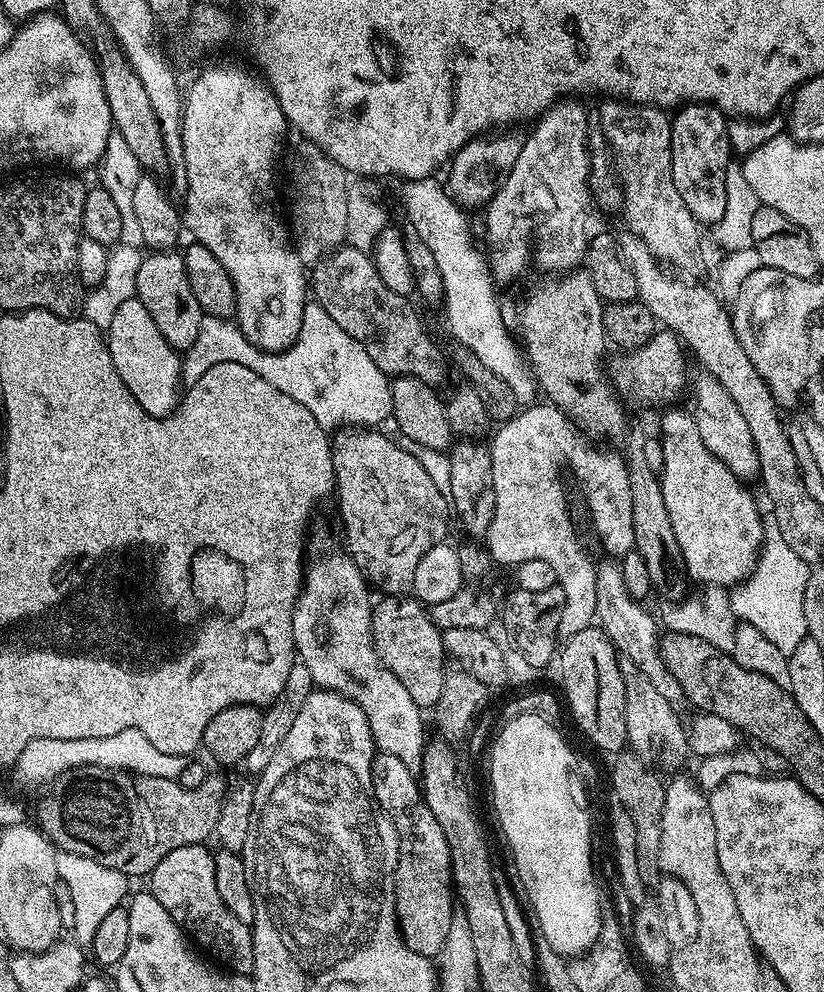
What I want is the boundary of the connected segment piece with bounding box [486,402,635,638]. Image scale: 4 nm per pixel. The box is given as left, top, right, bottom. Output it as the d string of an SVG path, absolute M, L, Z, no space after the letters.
M541 402L529 408L521 407L510 420L503 421L496 433L491 433L492 469L494 470L494 518L486 537L486 549L492 558L499 552L513 552L516 558L525 560L545 560L554 566L558 586L564 592L564 609L560 615L558 629L561 637L578 634L583 628L593 627L596 619L596 564L580 549L580 540L576 537L576 528L568 517L568 504L564 501L564 488L556 477L556 460L565 456L574 475L584 487L584 496L588 499L588 508L592 511L592 520L604 539L604 544L615 554L633 551L634 519L631 510L630 478L625 458L619 451L599 452L592 444L587 444L579 436L577 425L565 416L561 408Z

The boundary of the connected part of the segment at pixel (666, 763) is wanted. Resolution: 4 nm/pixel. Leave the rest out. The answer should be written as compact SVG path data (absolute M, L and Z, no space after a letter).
M620 656L619 661L622 690L626 694L626 738L631 750L649 761L657 760L664 768L678 767L684 760L680 744L689 743L685 721L680 721L676 713L679 711L662 698L662 693L652 685L650 678L646 678L646 674L642 674L642 670L638 670L638 666L634 666L634 662L630 662L630 658Z

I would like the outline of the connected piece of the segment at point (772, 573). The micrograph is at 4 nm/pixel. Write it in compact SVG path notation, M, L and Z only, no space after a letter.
M777 528L765 529L765 541L757 557L756 567L748 580L743 581L730 596L731 605L740 610L749 627L756 628L768 641L778 646L785 654L790 654L806 638L807 622L803 603L805 601L808 567L799 558Z

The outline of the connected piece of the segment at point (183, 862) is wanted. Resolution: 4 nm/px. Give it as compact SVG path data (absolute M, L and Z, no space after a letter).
M202 843L178 846L178 850L170 850L170 854L166 854L166 858L162 858L162 862L158 862L158 866L154 866L150 874L150 881L152 880L150 891L154 898L158 898L158 902L162 902L162 906L166 906L170 918L174 918L174 922L180 925L191 939L193 936L213 956L211 957L213 961L221 960L224 963L221 965L233 973L248 974L254 966L252 929L249 925L240 922L219 897L215 880L215 855L213 849L210 850L208 847L207 843Z

